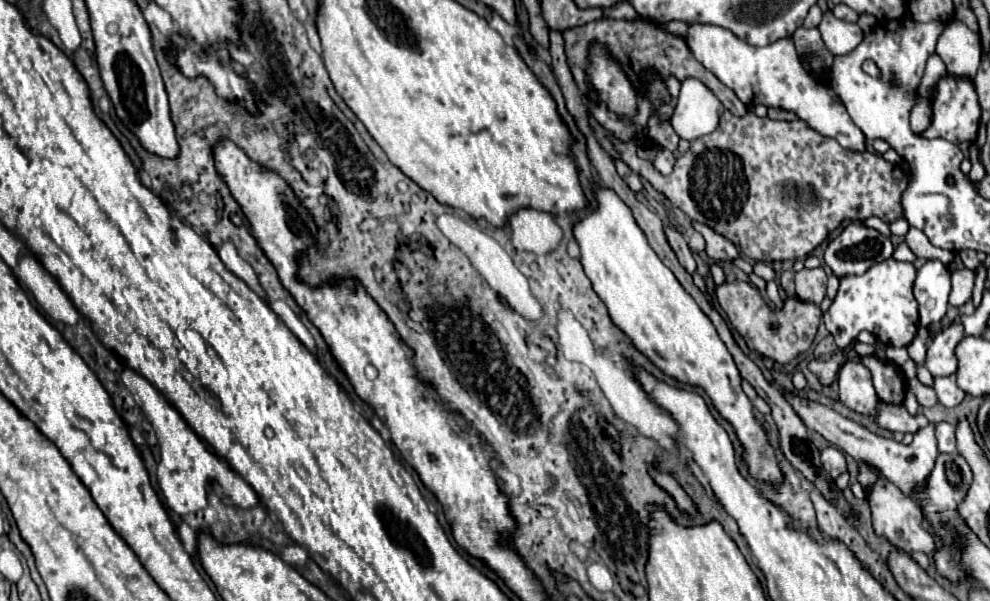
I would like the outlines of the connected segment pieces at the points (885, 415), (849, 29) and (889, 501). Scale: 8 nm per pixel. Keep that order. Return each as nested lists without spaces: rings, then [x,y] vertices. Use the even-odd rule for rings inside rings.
[[[884,402],[876,408],[874,418],[880,428],[890,430],[890,432],[916,432],[918,428],[928,424],[926,416],[912,418],[904,406],[894,406],[894,404],[884,404]]]
[[[826,12],[820,26],[818,26],[824,44],[828,46],[828,50],[834,56],[846,56],[848,52],[852,52],[860,40],[864,38],[862,30],[858,24],[852,22],[844,22],[834,18],[832,12]]]
[[[880,478],[876,488],[872,488],[870,492],[870,508],[872,508],[872,524],[878,536],[884,536],[890,544],[906,550],[906,552],[926,552],[928,556],[934,554],[936,544],[934,544],[934,536],[922,526],[924,522],[924,514],[920,510],[920,506],[906,498],[892,482],[888,482],[886,478]]]

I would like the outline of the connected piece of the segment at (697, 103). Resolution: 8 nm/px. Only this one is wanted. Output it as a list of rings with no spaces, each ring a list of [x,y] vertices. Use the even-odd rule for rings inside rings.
[[[686,78],[670,124],[682,140],[692,142],[716,130],[720,112],[724,112],[722,102],[700,80]]]

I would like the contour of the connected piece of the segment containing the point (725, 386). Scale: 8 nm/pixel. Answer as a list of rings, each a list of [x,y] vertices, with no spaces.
[[[596,182],[592,194],[598,208],[574,224],[574,238],[580,246],[584,272],[596,294],[604,300],[612,322],[624,330],[634,346],[664,374],[704,388],[716,410],[734,426],[744,444],[750,474],[756,480],[780,482],[782,474],[766,440],[766,432],[756,420],[748,396],[740,388],[740,372],[724,342],[718,338],[716,328],[698,308],[694,298],[680,286],[672,270],[662,264],[656,252],[652,252],[644,232],[640,232],[640,226],[632,220],[632,210],[616,196],[616,192],[608,192],[608,188]]]

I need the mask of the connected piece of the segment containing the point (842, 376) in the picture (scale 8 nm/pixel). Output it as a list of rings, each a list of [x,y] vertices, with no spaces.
[[[846,362],[838,374],[840,386],[840,402],[850,410],[860,414],[872,414],[880,404],[876,398],[870,372],[858,362]]]

